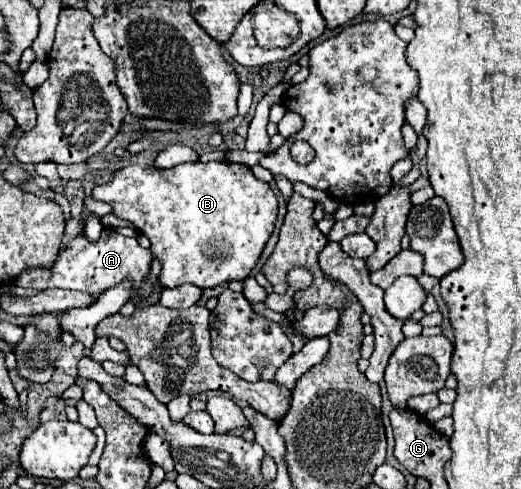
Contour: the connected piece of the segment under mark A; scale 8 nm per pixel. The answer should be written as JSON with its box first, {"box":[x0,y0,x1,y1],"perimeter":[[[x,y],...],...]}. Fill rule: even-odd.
{"box":[16,228,152,298],"perimeter":[[[104,228],[102,236],[98,242],[88,242],[84,236],[74,238],[68,248],[58,254],[56,264],[46,270],[46,268],[32,268],[24,274],[20,274],[20,278],[16,278],[16,284],[22,288],[36,288],[36,290],[48,290],[48,288],[70,288],[70,290],[82,290],[82,292],[90,292],[92,296],[100,296],[104,290],[120,284],[122,280],[132,280],[134,290],[132,290],[132,298],[138,294],[140,282],[144,280],[144,276],[148,274],[152,262],[152,252],[142,248],[136,238],[128,238],[118,234],[116,230]]]}

